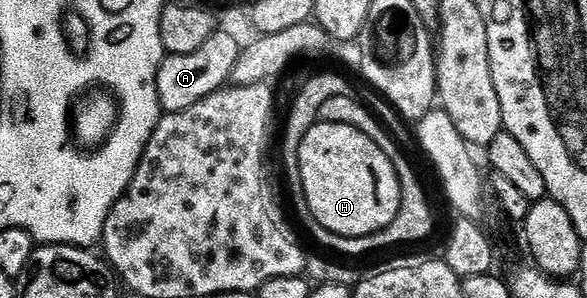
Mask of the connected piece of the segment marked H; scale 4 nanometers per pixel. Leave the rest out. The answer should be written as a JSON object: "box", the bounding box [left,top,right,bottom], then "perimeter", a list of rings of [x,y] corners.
{"box":[300,121,400,238],"perimeter":[[[318,121],[300,145],[300,175],[310,212],[338,236],[361,238],[386,228],[398,214],[400,186],[390,160],[358,128]]]}

